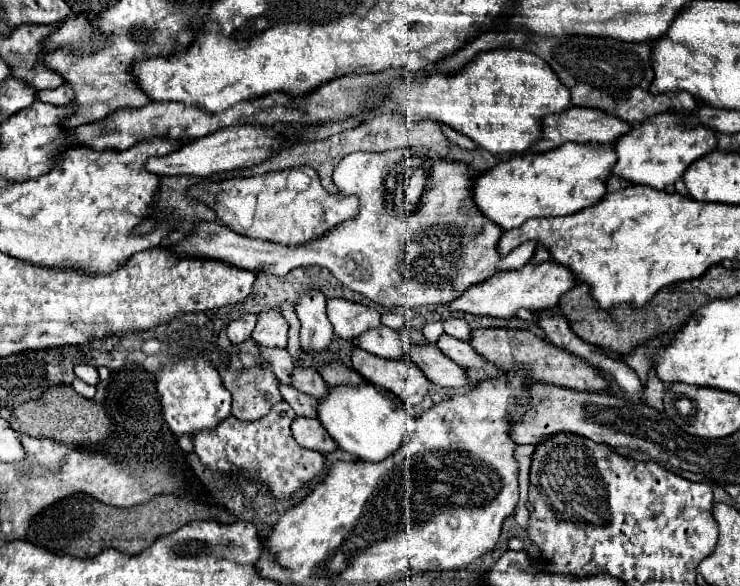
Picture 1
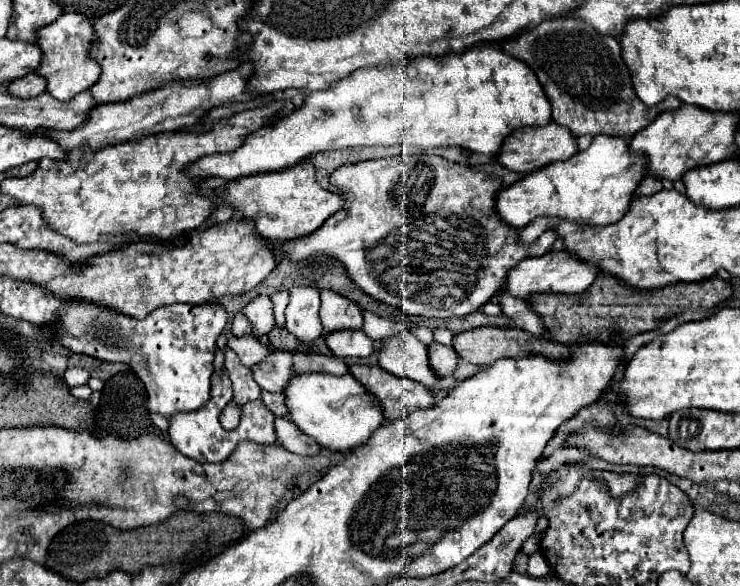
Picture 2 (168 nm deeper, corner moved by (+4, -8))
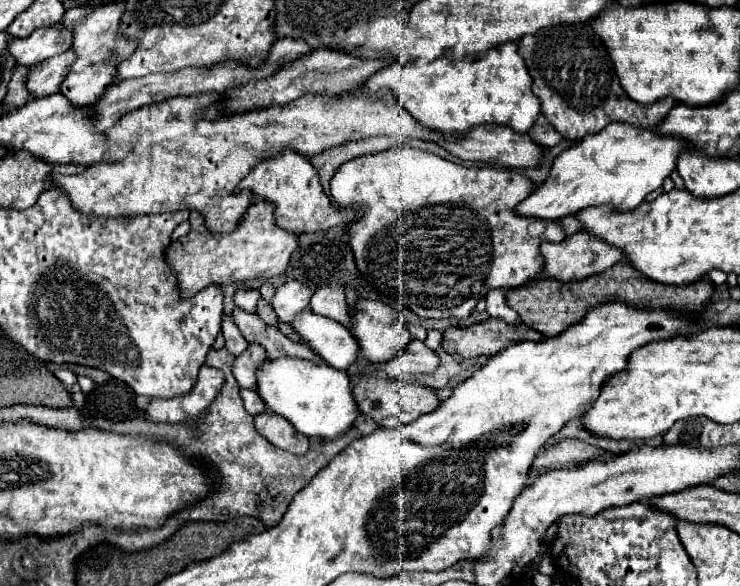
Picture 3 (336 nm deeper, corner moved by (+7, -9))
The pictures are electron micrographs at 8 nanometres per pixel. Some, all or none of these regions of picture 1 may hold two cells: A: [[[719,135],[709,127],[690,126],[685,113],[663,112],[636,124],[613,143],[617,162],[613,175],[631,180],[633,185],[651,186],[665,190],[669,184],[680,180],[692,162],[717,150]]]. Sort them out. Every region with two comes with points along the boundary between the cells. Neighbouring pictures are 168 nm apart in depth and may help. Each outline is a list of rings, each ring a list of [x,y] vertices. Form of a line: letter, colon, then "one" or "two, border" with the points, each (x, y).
A: one

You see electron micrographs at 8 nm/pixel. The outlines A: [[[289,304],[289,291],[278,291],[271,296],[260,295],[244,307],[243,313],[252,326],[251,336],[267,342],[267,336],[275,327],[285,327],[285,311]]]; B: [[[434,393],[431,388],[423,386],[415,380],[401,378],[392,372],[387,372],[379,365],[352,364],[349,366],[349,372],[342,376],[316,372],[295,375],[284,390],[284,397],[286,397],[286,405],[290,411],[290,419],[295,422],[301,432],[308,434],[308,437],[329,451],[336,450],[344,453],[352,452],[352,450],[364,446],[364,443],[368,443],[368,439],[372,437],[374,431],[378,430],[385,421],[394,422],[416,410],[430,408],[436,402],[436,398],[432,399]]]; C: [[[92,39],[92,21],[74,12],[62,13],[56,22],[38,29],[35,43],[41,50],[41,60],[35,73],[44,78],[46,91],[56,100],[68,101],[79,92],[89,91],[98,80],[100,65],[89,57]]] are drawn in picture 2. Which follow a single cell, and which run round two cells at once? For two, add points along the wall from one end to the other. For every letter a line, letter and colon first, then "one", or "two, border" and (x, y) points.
A: two, border (269, 296), (272, 311), (276, 326)
B: two, border (349, 372), (379, 404), (385, 420)
C: one

